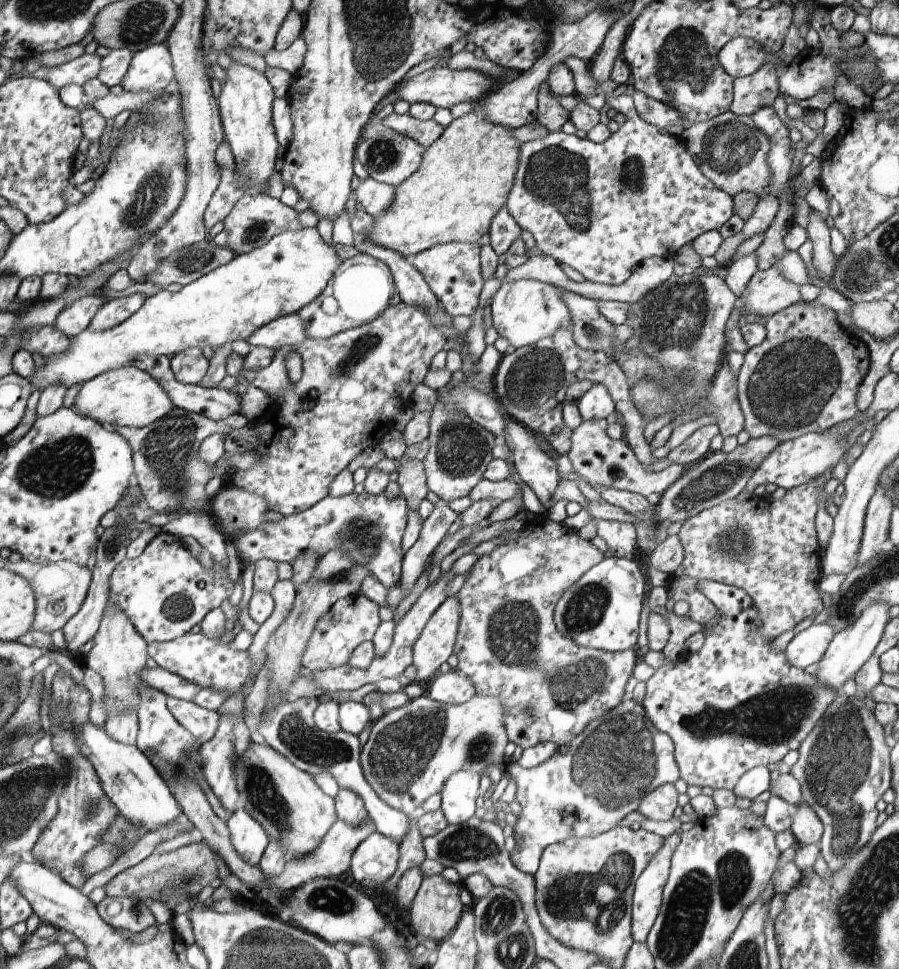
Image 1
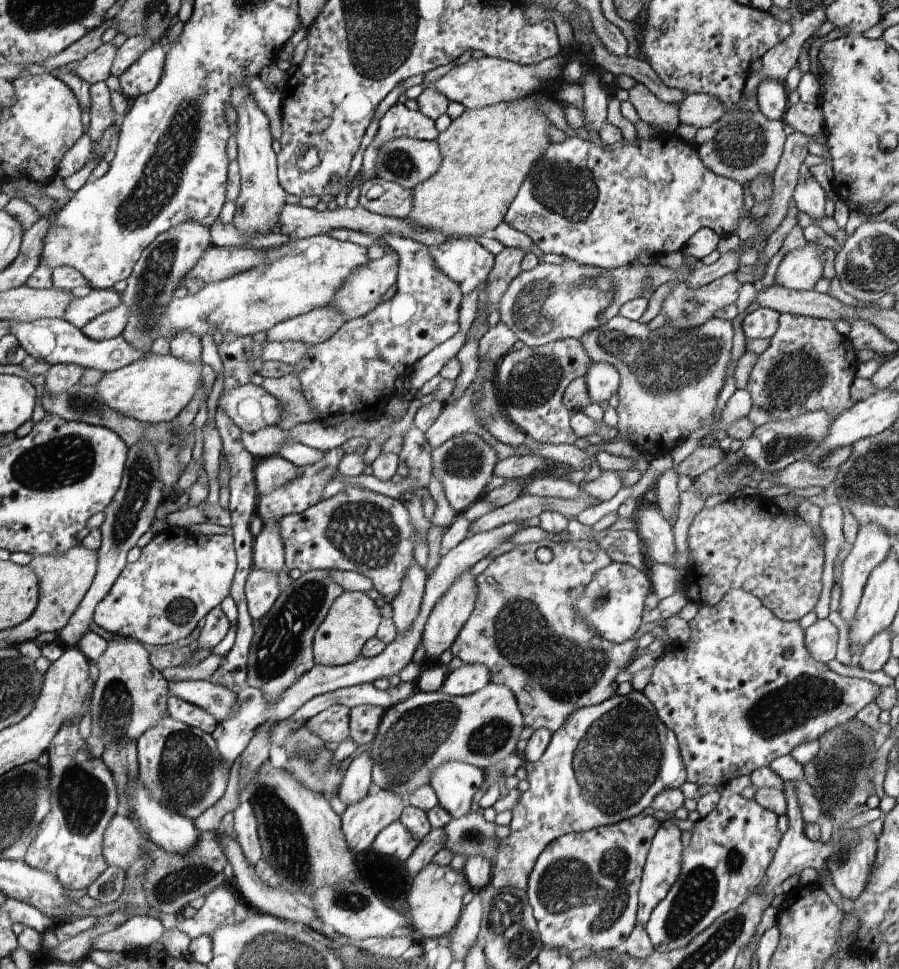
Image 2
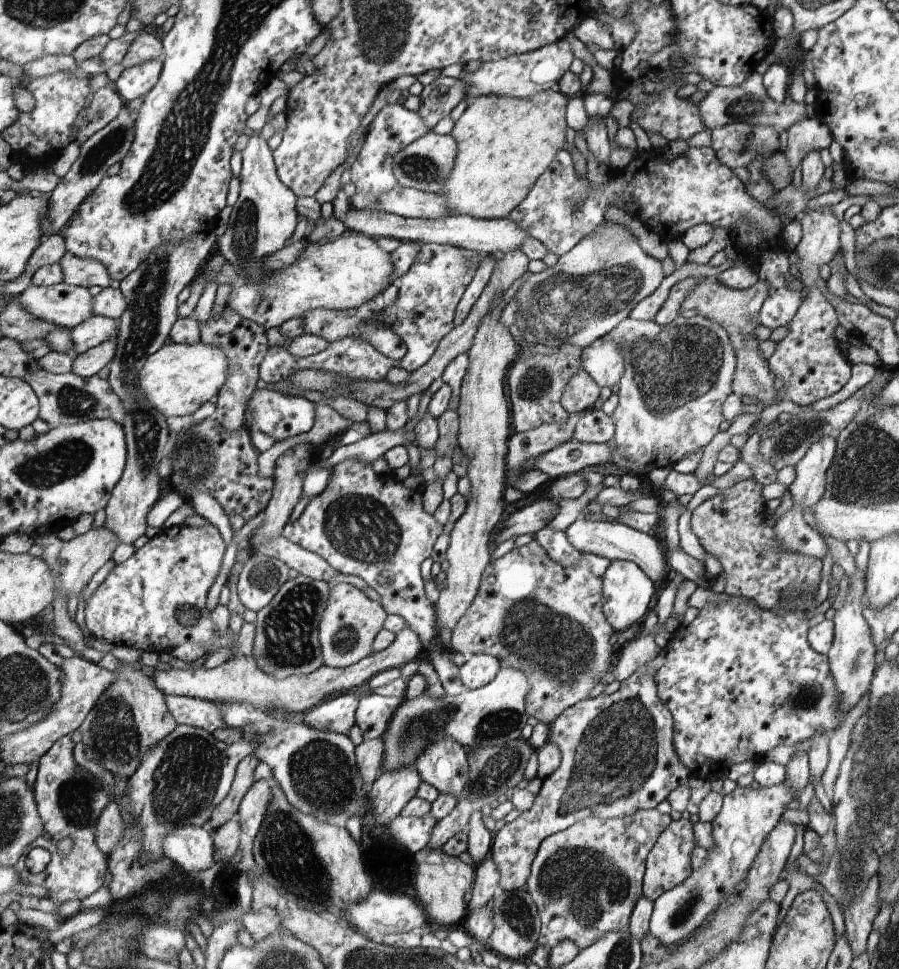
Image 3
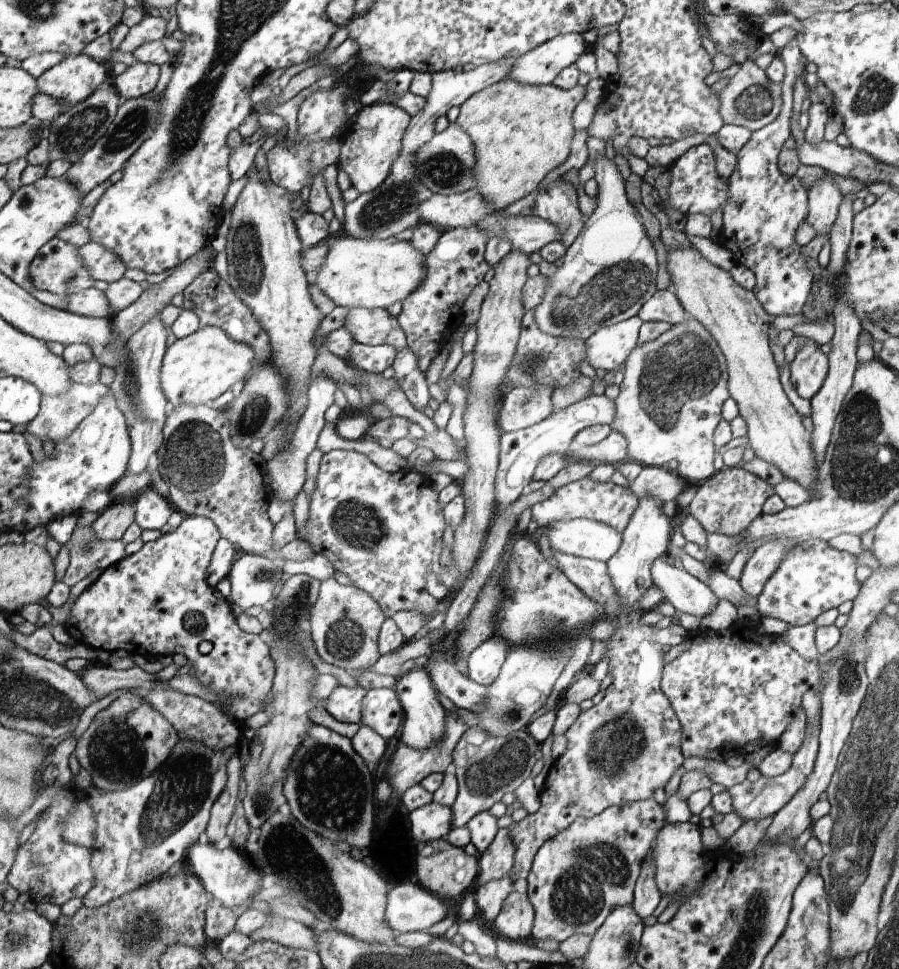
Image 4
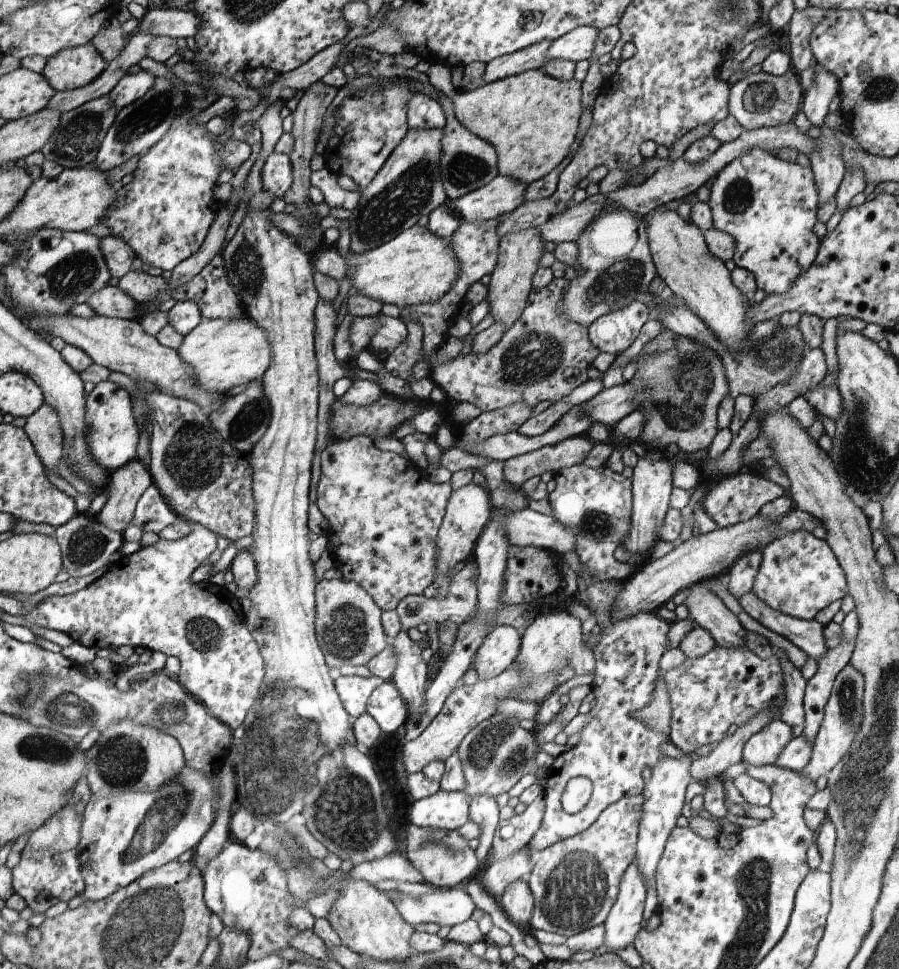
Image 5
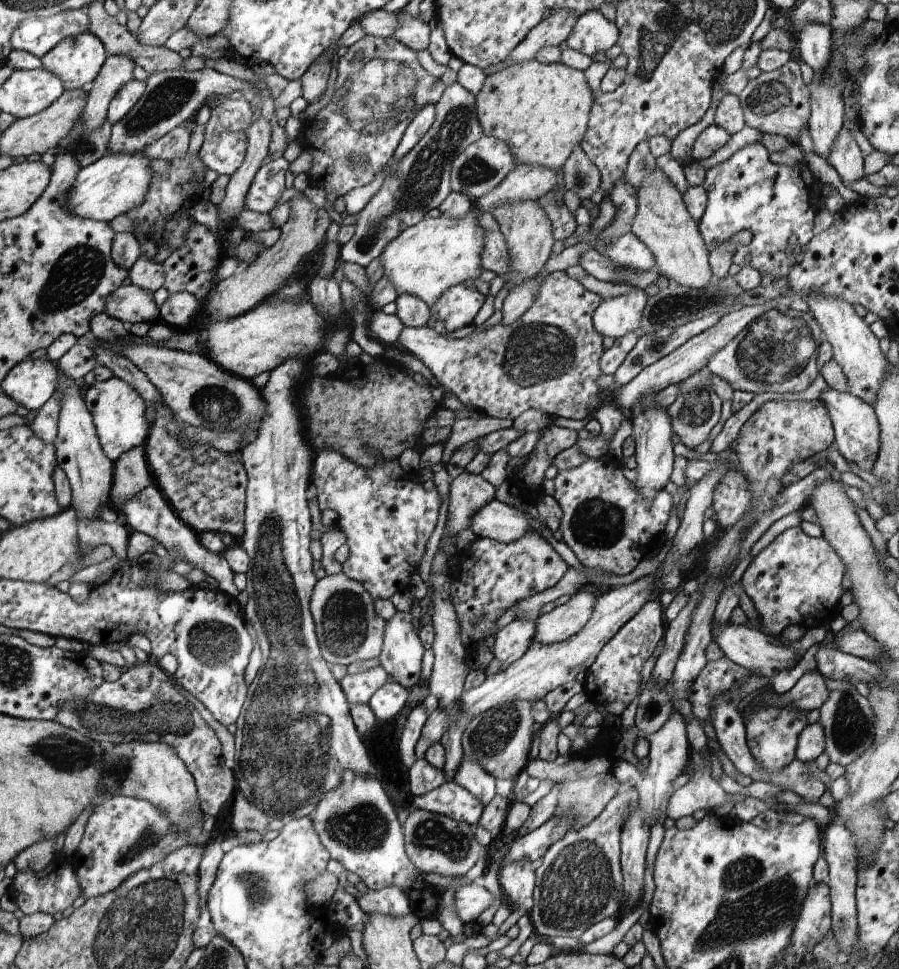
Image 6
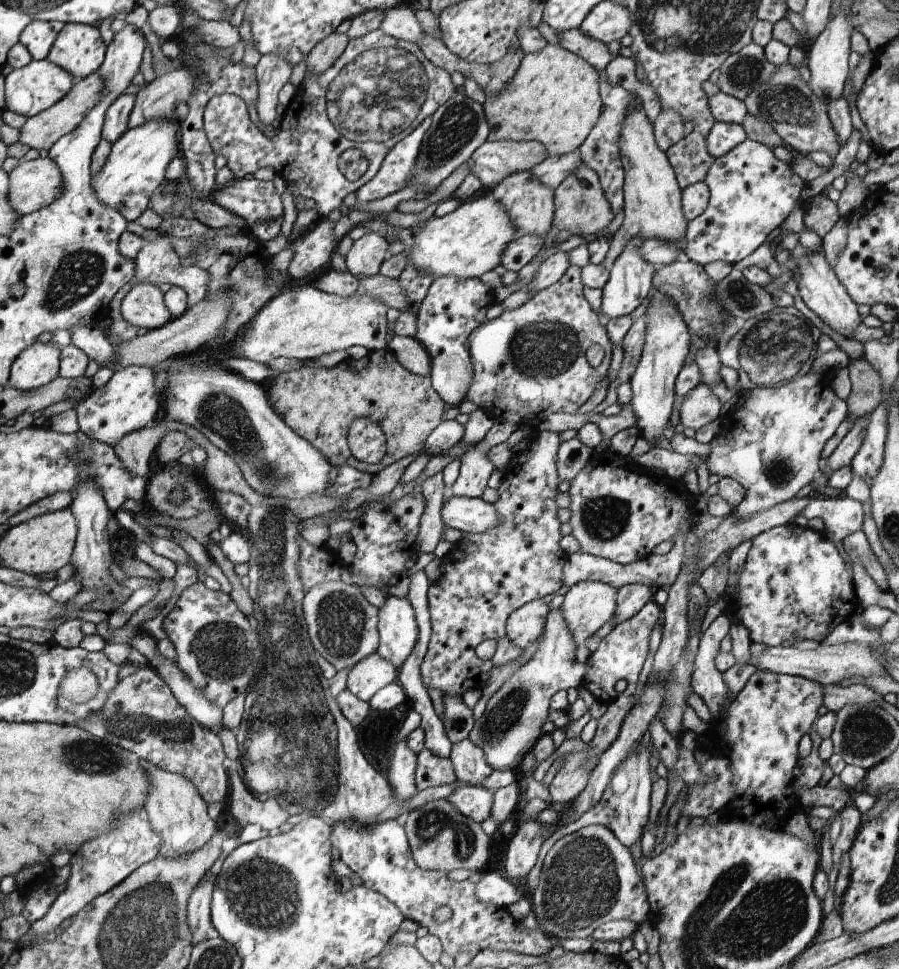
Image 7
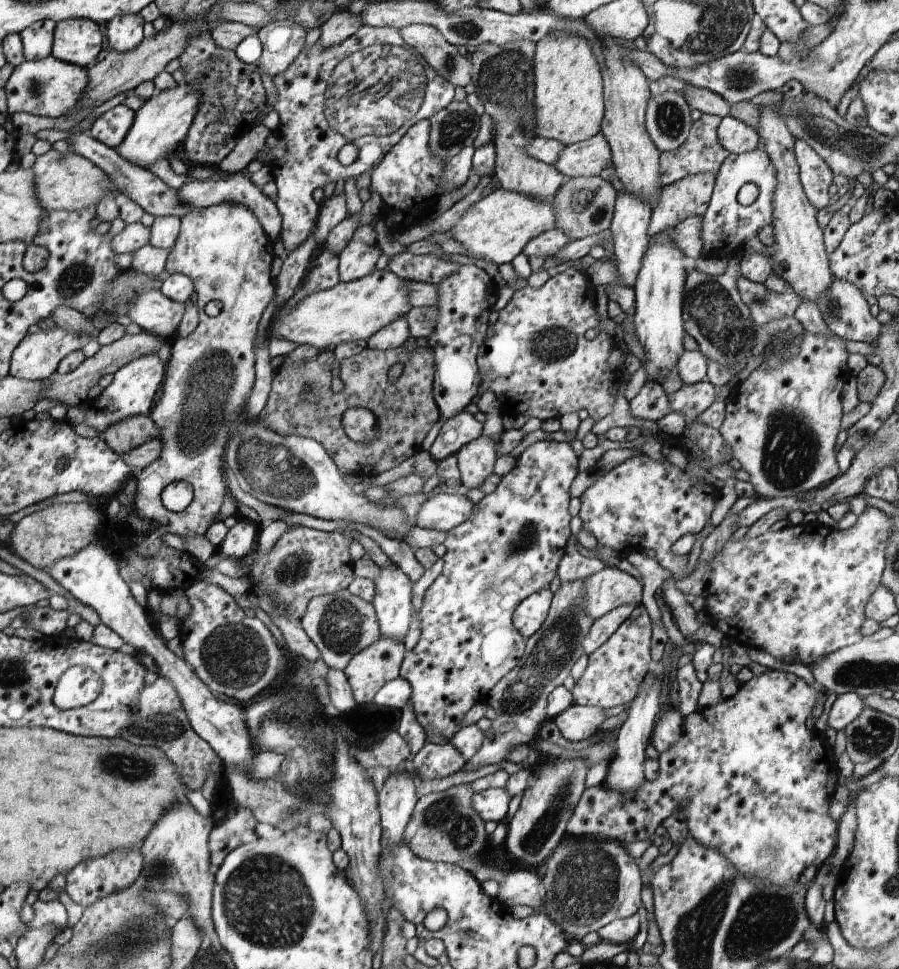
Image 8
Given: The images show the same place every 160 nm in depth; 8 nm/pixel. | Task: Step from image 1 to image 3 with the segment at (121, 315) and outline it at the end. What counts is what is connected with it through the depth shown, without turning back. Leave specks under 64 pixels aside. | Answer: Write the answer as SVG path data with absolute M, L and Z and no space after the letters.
M94 315L71 329L71 344L79 355L107 341L119 328L119 320Z

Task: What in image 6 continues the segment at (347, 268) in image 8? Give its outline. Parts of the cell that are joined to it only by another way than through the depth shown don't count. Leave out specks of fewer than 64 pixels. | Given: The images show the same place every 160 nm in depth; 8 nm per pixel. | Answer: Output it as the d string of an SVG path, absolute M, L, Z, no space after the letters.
M458 82L448 86L442 100L435 104L435 121L426 136L393 165L393 173L385 179L383 188L358 213L354 235L341 245L338 260L368 266L404 230L422 221L429 210L443 204L452 191L451 170L455 158L486 136L480 122L476 95Z

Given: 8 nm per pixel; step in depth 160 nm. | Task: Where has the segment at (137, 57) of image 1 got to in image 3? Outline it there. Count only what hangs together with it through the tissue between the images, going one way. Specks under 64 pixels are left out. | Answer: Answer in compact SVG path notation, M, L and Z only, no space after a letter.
M162 59L146 61L145 63L125 68L113 85L128 104L134 98L138 99L142 94L150 93L158 84L162 72Z

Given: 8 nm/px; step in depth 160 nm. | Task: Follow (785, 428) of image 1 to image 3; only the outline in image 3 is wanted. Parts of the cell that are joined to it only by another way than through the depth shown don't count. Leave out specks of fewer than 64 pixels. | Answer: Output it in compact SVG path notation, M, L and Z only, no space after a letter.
M810 287L807 291L807 297L786 326L786 336L769 358L769 369L780 377L781 386L786 387L785 398L800 406L836 394L850 380L852 366L840 351L840 342L834 334L839 322L833 304L818 287Z

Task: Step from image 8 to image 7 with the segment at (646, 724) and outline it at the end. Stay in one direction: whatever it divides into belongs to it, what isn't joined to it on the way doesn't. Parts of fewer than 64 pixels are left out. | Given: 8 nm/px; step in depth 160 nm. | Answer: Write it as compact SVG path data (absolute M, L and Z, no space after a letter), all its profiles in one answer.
M641 742L638 743L635 749L612 772L607 787L595 806L588 809L579 819L560 826L558 830L544 841L538 853L538 860L536 860L534 868L531 870L531 875L535 873L538 876L540 875L540 869L543 867L545 857L557 840L594 823L601 823L608 827L624 846L630 847L637 840L640 840L645 832L644 828L647 828L648 813L650 812L650 793L652 792L650 757L651 755L646 747L641 745Z

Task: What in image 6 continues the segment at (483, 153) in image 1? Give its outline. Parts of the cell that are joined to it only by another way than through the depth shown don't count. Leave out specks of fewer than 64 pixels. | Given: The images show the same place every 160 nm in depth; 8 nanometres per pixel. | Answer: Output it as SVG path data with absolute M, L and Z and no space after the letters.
M536 59L519 62L486 77L484 86L476 98L481 126L484 127L486 136L496 137L507 143L517 164L528 163L553 169L562 167L574 149L582 144L589 125L588 112L592 104L595 104L584 72L561 62L544 64Z

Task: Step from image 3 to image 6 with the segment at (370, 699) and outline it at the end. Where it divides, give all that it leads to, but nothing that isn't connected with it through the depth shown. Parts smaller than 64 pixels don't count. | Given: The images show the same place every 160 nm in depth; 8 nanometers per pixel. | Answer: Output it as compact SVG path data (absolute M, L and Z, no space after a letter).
M390 679L367 703L378 719L386 720L396 716L402 710L408 693L409 690L399 682Z

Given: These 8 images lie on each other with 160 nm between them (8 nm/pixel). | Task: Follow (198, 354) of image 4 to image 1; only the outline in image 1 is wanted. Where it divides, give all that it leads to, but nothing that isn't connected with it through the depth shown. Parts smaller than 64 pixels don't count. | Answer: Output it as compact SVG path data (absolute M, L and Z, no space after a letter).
M135 365L108 370L84 382L71 407L76 414L90 418L105 428L146 428L171 414L175 407L167 390L148 372Z

